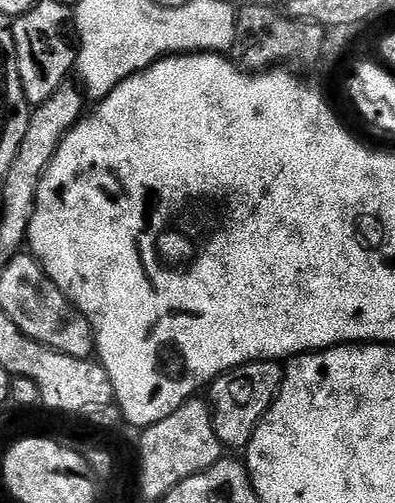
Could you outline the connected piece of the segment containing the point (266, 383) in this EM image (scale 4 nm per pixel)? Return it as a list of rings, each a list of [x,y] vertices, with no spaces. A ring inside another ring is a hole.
[[[264,359],[228,371],[211,384],[207,391],[207,399],[211,404],[215,433],[222,448],[244,449],[249,446],[255,429],[261,424],[261,418],[269,412],[270,405],[279,393],[282,374],[283,367],[280,362]]]

